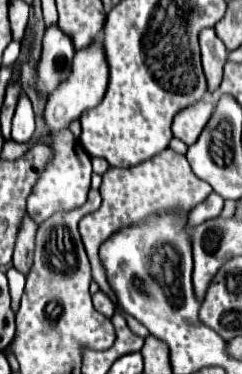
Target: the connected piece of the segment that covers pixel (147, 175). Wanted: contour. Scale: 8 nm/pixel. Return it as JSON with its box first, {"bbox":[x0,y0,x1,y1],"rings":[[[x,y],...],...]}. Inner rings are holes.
{"bbox":[80,149,212,297],"rings":[[[166,149],[166,151],[162,151],[162,155],[156,155],[154,159],[148,159],[146,163],[134,165],[128,169],[110,167],[102,175],[102,187],[100,187],[102,205],[100,205],[100,209],[86,215],[80,223],[80,235],[82,235],[82,243],[86,247],[90,265],[92,265],[92,277],[100,285],[100,289],[108,297],[116,297],[108,283],[106,269],[98,257],[98,249],[106,239],[110,239],[114,233],[118,233],[124,227],[144,223],[146,219],[152,217],[152,213],[176,211],[180,215],[188,215],[210,193],[212,193],[212,187],[194,175],[188,159],[184,155],[174,153],[172,149]]]}

